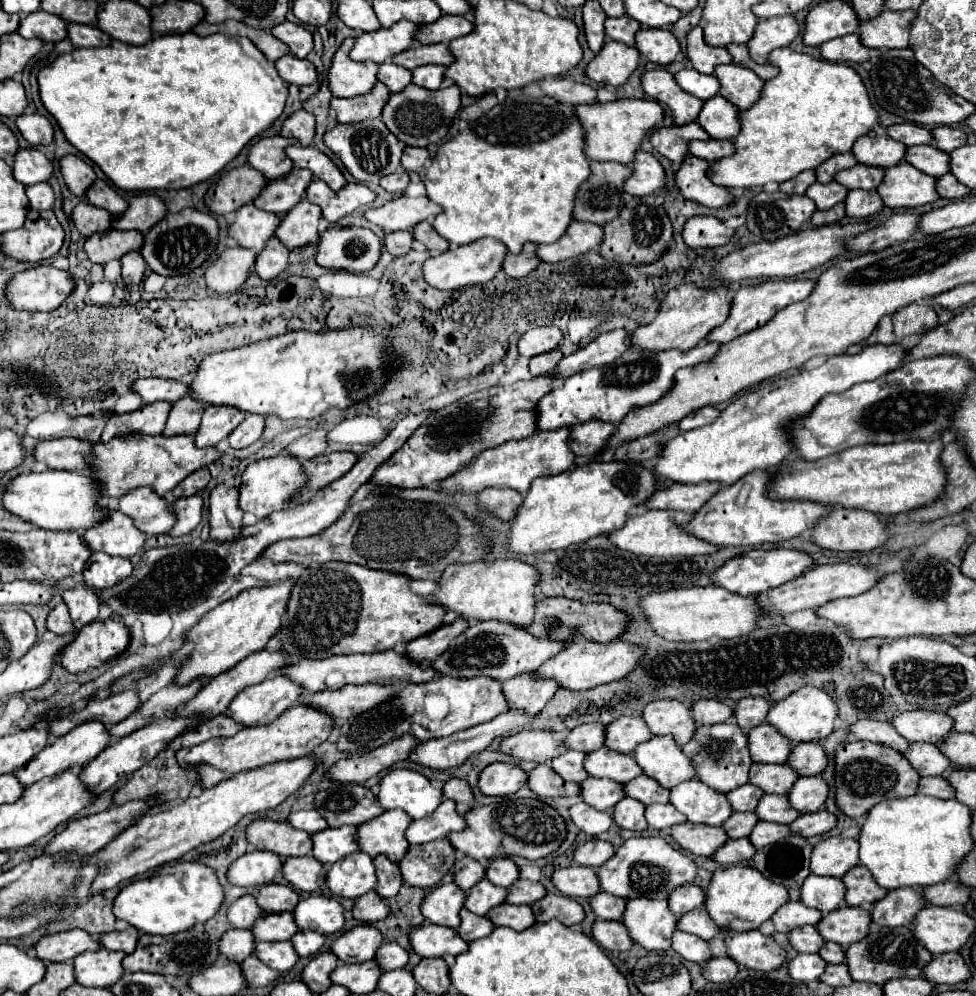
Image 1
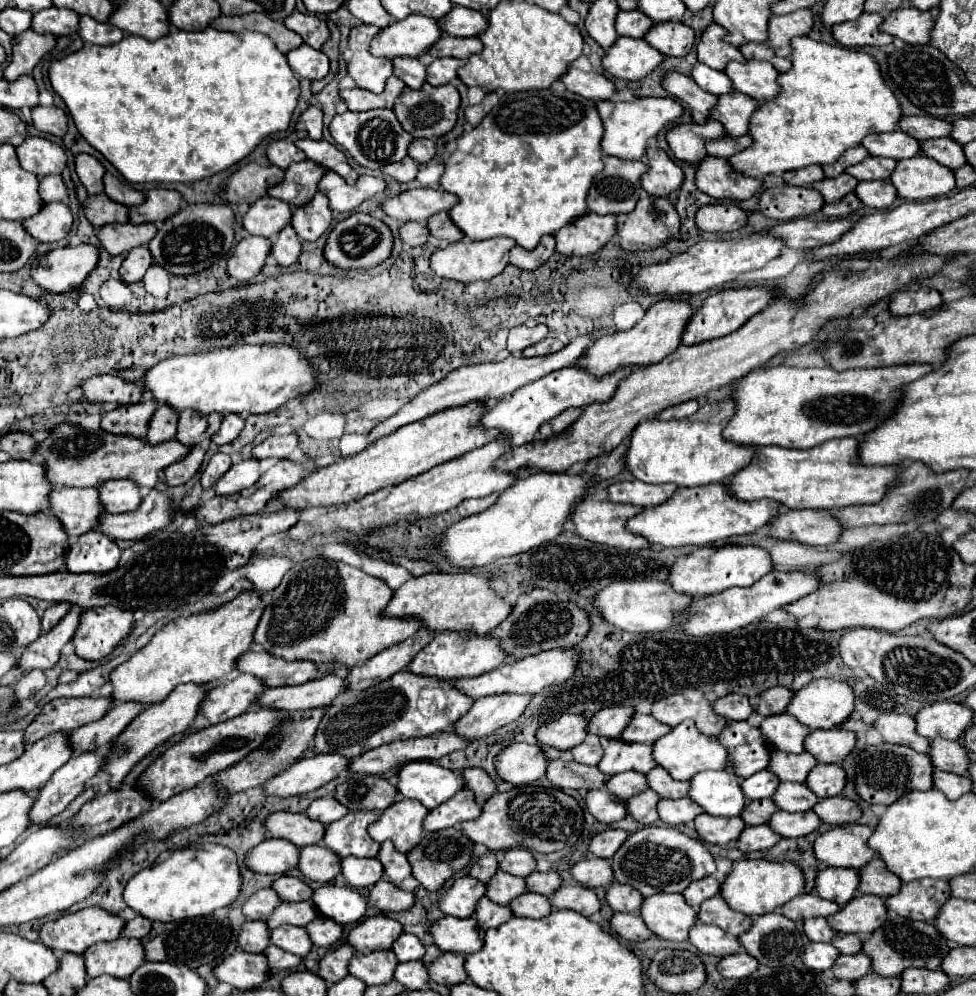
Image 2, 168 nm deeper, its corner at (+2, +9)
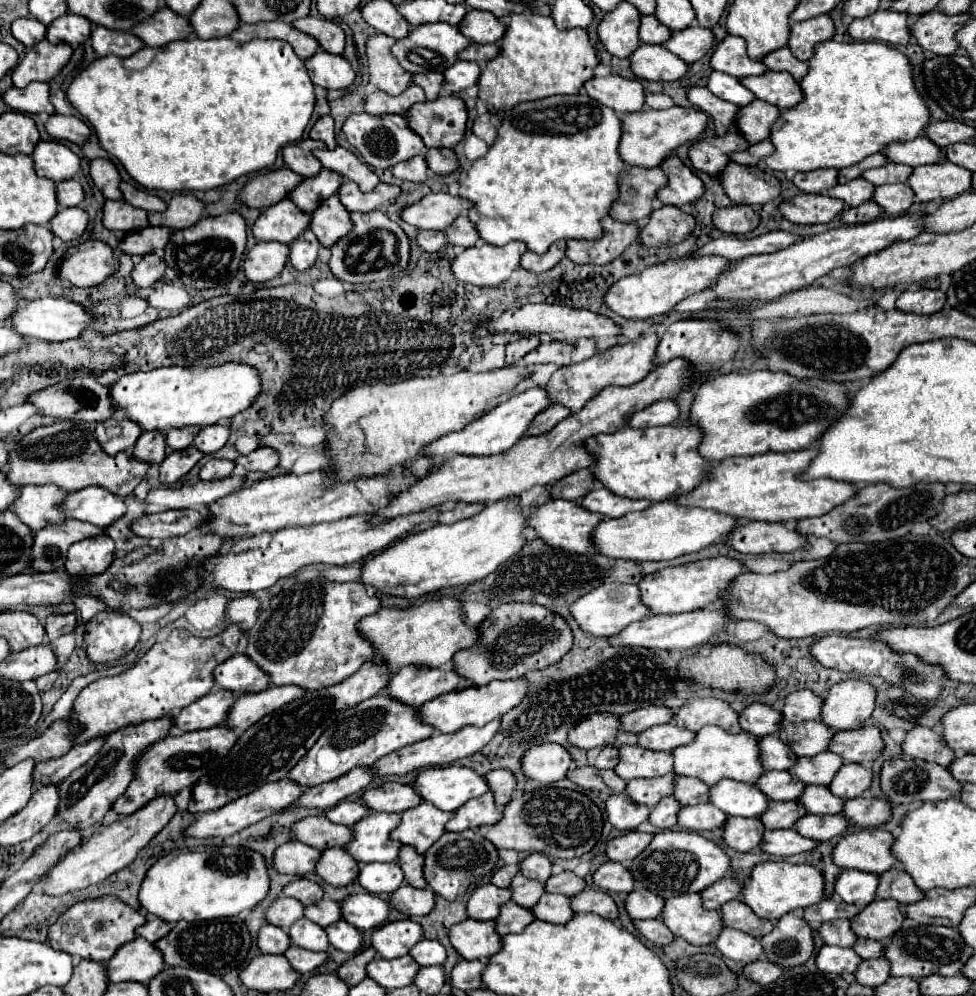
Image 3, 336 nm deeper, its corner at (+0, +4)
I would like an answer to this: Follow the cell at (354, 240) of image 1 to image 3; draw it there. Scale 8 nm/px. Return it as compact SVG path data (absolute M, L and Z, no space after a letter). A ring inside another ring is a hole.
M383 211L371 213L351 213L353 229L345 239L339 239L331 247L329 267L331 273L347 283L373 283L383 281L393 273L399 273L409 261L409 239L403 229L393 223Z

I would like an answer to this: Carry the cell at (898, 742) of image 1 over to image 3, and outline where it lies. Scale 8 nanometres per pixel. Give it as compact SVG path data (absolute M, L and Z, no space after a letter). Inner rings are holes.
M913 727L907 731L903 743L901 743L903 755L913 757L913 759L923 759L923 761L933 761L943 767L949 767L955 753L949 751L945 743L941 743L941 737L929 729L929 727Z

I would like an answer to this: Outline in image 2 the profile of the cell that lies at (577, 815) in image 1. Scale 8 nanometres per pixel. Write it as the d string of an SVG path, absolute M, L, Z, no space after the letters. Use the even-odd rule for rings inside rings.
M591 790L585 798L589 812L603 824L613 824L627 816L627 806L623 800L615 798L607 790Z

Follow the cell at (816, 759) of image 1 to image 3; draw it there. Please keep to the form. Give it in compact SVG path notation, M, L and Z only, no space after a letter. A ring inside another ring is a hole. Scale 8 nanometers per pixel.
M877 727L837 731L827 747L827 751L841 755L845 763L859 763L859 765L867 765L875 761L881 749L883 749L883 741L881 741L881 731Z

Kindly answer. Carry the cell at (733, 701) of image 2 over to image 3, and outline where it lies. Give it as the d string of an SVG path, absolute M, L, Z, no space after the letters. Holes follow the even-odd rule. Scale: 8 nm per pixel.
M753 703L739 713L739 725L755 737L775 733L781 727L781 723L783 723L781 713L763 703Z

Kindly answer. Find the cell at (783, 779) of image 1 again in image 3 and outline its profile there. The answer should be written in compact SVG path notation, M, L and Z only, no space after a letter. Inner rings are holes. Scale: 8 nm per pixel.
M823 751L821 755L815 755L809 759L805 757L797 759L793 769L789 769L789 773L795 779L801 779L801 783L805 785L829 785L841 765L843 765L843 759L839 755Z

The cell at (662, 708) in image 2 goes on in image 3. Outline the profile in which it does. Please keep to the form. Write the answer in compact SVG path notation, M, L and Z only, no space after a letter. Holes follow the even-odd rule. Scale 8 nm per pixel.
M699 697L679 707L673 713L673 723L689 731L699 731L705 725L717 725L735 735L741 731L737 717L737 711L733 711L729 703L713 697Z

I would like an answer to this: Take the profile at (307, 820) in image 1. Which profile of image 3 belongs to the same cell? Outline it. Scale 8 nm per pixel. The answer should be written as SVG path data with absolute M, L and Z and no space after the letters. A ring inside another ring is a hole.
M341 801L337 803L335 807L327 809L325 811L325 817L331 821L331 823L341 823L341 825L347 825L347 827L353 827L363 815L367 815L369 809L363 807L359 801Z

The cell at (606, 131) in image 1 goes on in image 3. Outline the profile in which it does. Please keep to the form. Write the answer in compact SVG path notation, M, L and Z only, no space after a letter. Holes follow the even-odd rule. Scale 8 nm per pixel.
M669 107L663 111L655 109L643 109L641 113L629 113L621 119L621 143L619 143L619 155L627 165L633 167L657 167L673 149L679 145L693 141L701 135L707 123L707 115L693 107Z

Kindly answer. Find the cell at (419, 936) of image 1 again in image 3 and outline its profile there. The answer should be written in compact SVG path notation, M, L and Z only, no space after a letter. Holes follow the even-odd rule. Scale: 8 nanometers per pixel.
M461 921L451 927L449 939L463 959L489 959L501 947L501 937L495 933L495 921Z

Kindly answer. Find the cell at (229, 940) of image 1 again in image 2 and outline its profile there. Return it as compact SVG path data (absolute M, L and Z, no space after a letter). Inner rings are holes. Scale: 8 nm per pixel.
M247 920L239 934L239 946L245 952L263 952L271 944L271 930L263 920Z

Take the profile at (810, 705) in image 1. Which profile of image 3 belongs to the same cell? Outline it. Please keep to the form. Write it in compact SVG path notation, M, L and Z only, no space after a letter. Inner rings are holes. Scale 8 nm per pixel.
M859 679L833 685L823 699L819 721L829 729L857 729L875 709L875 689Z

